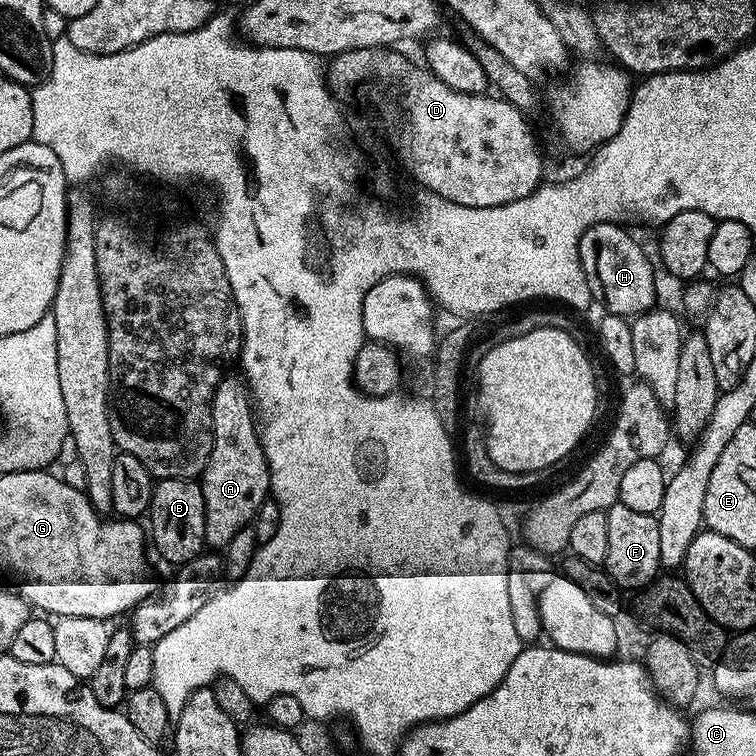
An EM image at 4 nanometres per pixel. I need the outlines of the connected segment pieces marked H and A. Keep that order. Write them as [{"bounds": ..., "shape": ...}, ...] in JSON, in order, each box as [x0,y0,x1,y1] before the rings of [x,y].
[{"bounds":[580,223,658,318],"shape":[[[619,223],[595,224],[590,226],[590,230],[586,230],[586,234],[582,234],[582,242],[580,243],[581,253],[596,252],[596,276],[594,272],[594,280],[598,285],[598,292],[604,295],[604,304],[609,313],[631,318],[641,312],[647,312],[649,308],[656,304],[656,287],[654,286],[654,278],[658,275],[657,269],[652,269],[652,264],[648,261],[646,253],[640,249],[640,244],[627,232],[627,227],[621,226]]]},{"bounds":[202,375,272,550],"shape":[[[225,375],[212,399],[212,453],[202,473],[206,506],[204,542],[212,550],[224,550],[234,534],[251,525],[256,512],[269,499],[272,486],[252,398],[247,383],[236,376]]]}]

